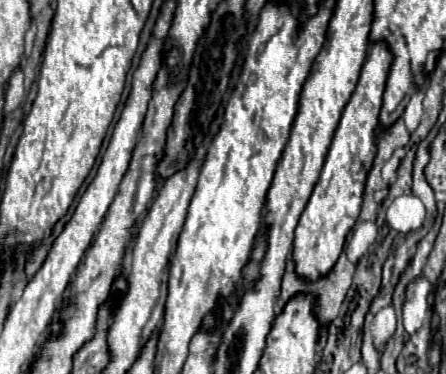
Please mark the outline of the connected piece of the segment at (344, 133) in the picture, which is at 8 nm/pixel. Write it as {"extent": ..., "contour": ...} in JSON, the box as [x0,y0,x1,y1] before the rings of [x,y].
{"extent":[292,43,392,283],"contour":[[[374,43],[370,47],[370,53],[362,67],[356,91],[352,93],[348,105],[342,111],[342,117],[336,127],[332,145],[328,149],[320,179],[314,185],[312,197],[298,221],[292,259],[296,265],[296,275],[304,283],[314,283],[332,271],[332,267],[336,265],[344,249],[346,235],[350,233],[350,229],[354,227],[358,219],[360,205],[362,205],[362,193],[364,193],[364,181],[376,155],[378,113],[382,107],[382,93],[384,93],[384,83],[388,77],[390,59],[392,59],[390,51],[386,49],[384,43]]]}

